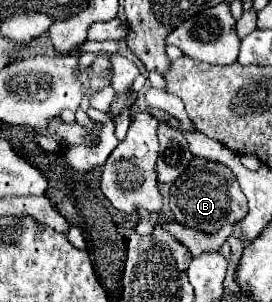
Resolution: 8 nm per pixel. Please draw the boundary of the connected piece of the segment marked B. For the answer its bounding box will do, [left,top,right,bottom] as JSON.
[171,157,249,233]

